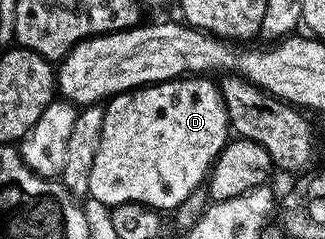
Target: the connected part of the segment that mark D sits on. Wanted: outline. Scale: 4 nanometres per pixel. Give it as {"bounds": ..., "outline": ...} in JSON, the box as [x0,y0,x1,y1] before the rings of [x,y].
{"bounds":[88,77,231,213],"outline":[[[186,77],[183,79],[172,79],[166,83],[151,83],[148,87],[137,87],[133,91],[124,91],[121,95],[115,95],[104,104],[105,116],[103,117],[102,133],[99,137],[99,147],[95,153],[95,161],[91,165],[91,185],[89,186],[88,198],[102,203],[105,209],[112,209],[123,205],[124,202],[141,202],[145,206],[153,207],[160,213],[176,212],[178,207],[191,197],[194,191],[202,186],[203,180],[208,176],[213,163],[217,160],[217,154],[230,142],[231,128],[227,109],[223,105],[220,86],[212,83],[209,77]]]}

